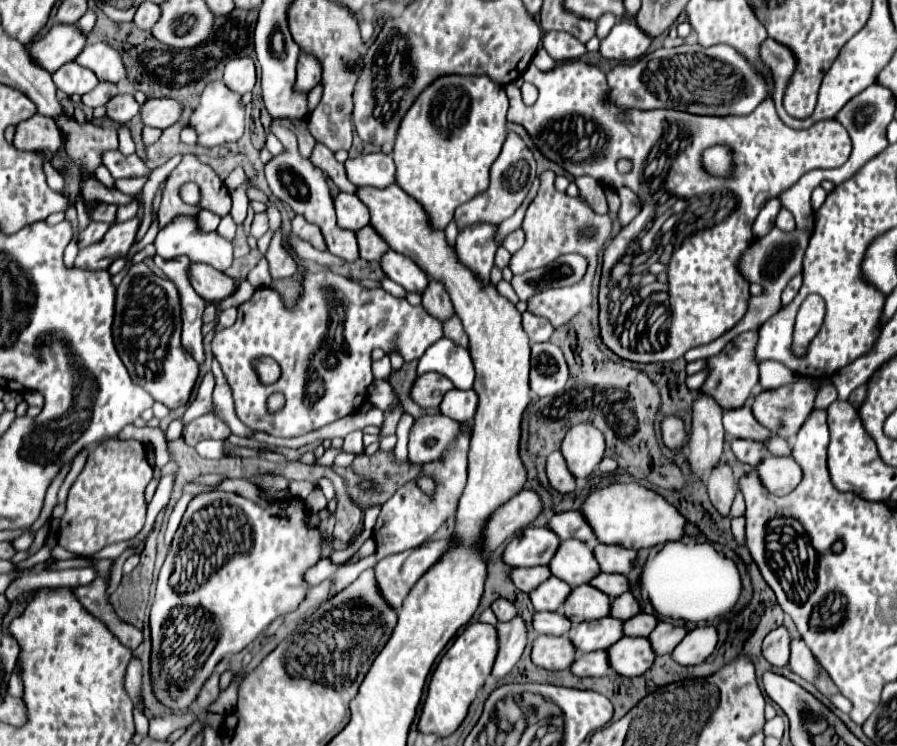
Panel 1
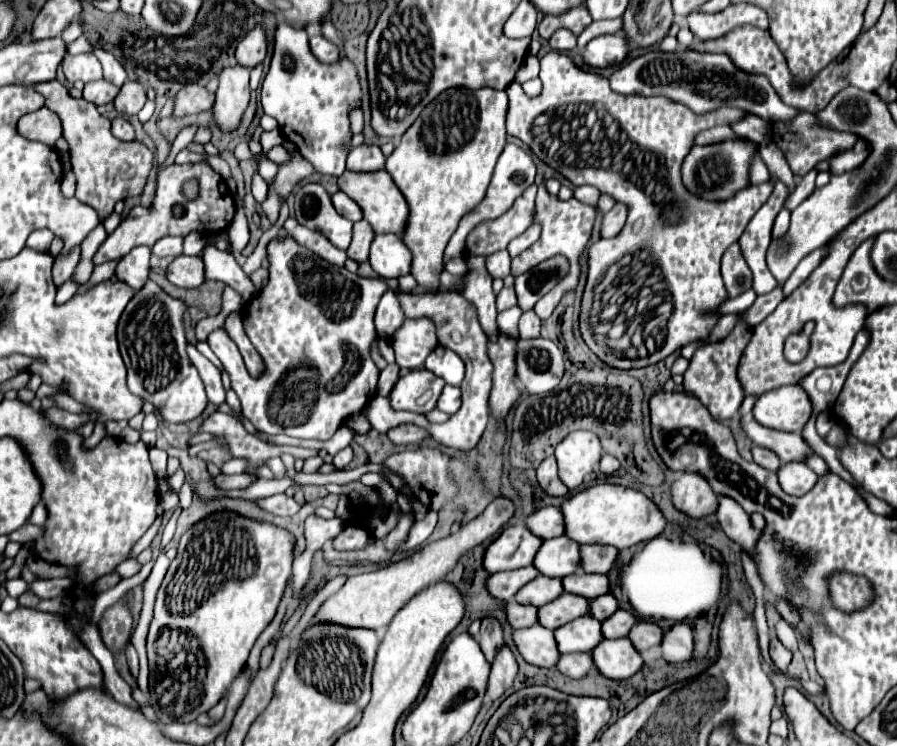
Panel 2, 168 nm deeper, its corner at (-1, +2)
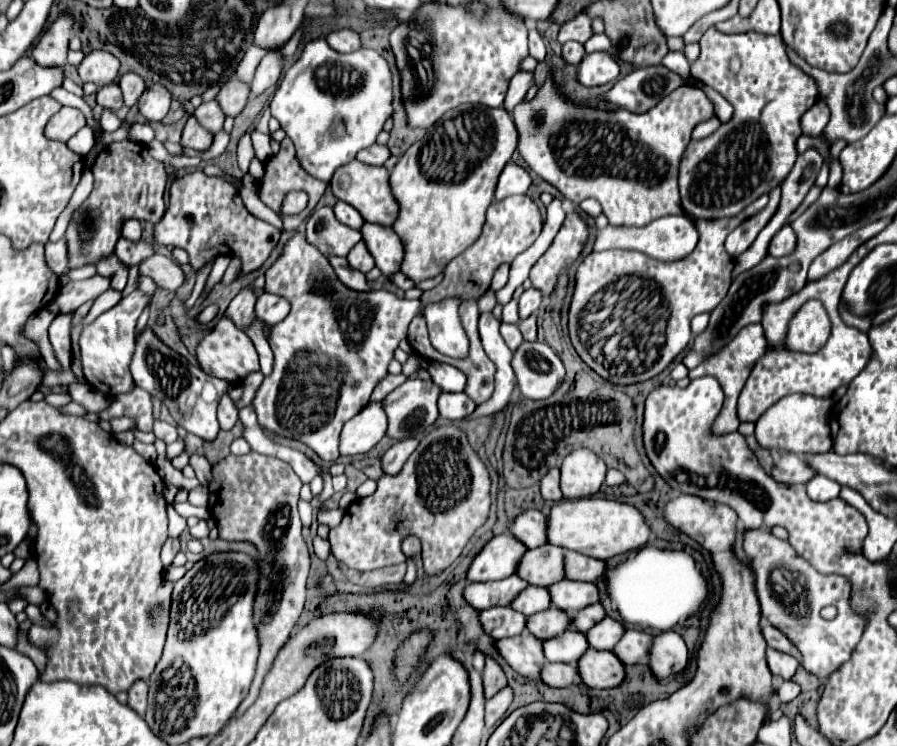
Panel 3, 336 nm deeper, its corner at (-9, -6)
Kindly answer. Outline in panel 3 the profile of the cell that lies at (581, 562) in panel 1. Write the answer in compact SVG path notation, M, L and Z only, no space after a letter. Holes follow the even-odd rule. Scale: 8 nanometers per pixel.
M543 544L539 548L527 550L523 560L519 560L519 568L515 574L527 580L533 586L551 586L559 582L563 576L563 548Z

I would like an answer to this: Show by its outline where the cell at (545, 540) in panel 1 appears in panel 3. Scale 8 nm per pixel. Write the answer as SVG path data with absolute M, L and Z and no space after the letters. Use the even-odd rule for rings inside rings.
M511 534L493 536L483 546L483 550L473 558L467 570L467 580L489 582L489 580L503 580L507 576L513 576L515 566L525 552L527 548Z

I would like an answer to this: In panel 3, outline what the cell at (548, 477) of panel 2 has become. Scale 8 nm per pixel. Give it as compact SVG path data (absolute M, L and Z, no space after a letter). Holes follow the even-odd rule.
M551 468L551 472L547 472L541 480L541 496L545 500L551 502L559 502L563 500L563 494L559 490L559 468Z

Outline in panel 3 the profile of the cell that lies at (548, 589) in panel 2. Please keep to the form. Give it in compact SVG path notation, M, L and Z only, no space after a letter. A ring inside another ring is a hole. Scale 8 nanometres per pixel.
M529 586L525 588L513 602L511 602L511 608L515 608L517 612L525 614L525 616L531 616L535 612L541 612L541 610L547 610L551 606L551 598L549 598L549 592L547 588L539 588L539 586Z

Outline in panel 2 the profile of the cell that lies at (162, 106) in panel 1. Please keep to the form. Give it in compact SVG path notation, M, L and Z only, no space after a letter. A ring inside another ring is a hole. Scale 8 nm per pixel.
M187 84L173 102L173 118L183 118L189 114L211 110L213 94L209 94L199 84Z

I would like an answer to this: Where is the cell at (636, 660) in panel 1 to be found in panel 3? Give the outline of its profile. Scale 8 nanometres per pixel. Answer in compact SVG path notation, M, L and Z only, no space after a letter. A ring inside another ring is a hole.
M593 648L579 658L577 672L589 688L615 688L625 678L625 666L613 652L599 652Z

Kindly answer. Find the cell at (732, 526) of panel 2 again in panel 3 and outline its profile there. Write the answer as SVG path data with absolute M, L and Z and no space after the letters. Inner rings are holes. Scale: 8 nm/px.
M747 530L743 548L755 572L761 616L793 642L801 654L801 666L805 672L817 678L829 678L831 672L851 658L865 628L865 620L851 610L849 580L845 576L817 572L791 548L789 542L763 530ZM829 604L839 610L835 620L825 620L819 614L821 608Z

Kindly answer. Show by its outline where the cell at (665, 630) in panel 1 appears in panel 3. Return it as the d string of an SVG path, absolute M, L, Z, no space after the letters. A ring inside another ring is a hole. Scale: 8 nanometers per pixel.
M629 628L623 634L623 638L619 640L619 644L615 644L613 652L615 652L615 656L619 656L619 660L623 660L623 666L645 662L647 654L649 654L651 640L653 640L651 634L647 634L643 630Z

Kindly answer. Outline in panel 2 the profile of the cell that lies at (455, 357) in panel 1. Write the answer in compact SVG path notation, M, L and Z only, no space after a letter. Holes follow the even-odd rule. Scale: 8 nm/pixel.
M437 346L425 360L425 368L431 370L435 376L443 378L451 386L461 386L465 378L465 366L459 354L451 352L449 348Z

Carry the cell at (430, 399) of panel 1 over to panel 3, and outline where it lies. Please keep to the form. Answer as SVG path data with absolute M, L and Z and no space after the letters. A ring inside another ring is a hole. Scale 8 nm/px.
M417 376L407 378L399 388L389 392L381 400L387 420L389 420L385 436L389 436L393 440L403 440L403 438L419 438L423 432L427 432L439 418L439 412L437 412L439 394L441 394L441 390L431 380L423 380Z

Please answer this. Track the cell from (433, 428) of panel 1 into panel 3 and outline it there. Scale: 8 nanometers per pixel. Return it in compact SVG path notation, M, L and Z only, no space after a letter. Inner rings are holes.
M407 438L407 440L401 440L397 444L393 444L381 458L381 468L383 468L383 474L399 474L403 464L407 462L407 458L411 456L411 452L417 448L419 440L417 438Z

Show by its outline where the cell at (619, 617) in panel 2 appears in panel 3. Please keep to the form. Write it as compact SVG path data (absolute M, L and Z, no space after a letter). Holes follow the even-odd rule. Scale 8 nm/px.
M603 618L599 624L595 624L593 628L589 628L585 632L587 636L587 644L595 650L611 650L623 636L625 628L621 622L613 620L613 618Z

